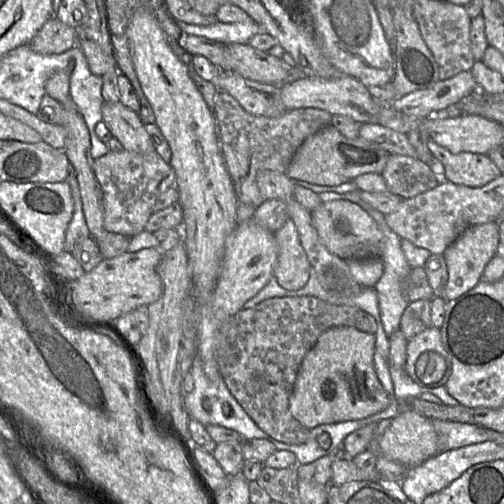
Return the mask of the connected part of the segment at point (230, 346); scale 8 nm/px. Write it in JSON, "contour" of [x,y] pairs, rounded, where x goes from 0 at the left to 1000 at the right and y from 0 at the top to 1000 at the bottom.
{"contour":[[[623,587],[536,591],[498,613],[476,615],[435,645],[427,712],[438,748],[494,827],[544,871],[573,883],[611,873],[615,851],[581,827],[573,790],[607,702],[639,661],[671,647],[702,649],[730,663],[748,659],[746,635],[728,619]]]}

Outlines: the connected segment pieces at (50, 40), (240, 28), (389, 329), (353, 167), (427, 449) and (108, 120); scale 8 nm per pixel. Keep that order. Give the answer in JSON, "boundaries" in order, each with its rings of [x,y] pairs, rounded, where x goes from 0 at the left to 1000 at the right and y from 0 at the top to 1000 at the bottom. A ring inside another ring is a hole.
{"boundaries":[[[[103,34],[65,71],[56,89],[63,99],[81,107],[115,107],[151,91],[157,77],[157,58]]],[[[504,40],[490,46],[425,46],[413,52],[371,48],[355,42],[357,58],[371,67],[405,73],[442,87],[490,87],[504,69],[524,63]]],[[[712,375],[687,381],[681,385],[671,385],[665,381],[633,383],[635,395],[639,397],[641,403],[685,395],[694,401],[710,405],[732,423],[732,427],[746,438],[748,446],[760,460],[762,484],[760,484],[760,500],[754,512],[758,514],[762,526],[762,540],[758,550],[744,563],[742,573],[746,575],[750,585],[752,617],[760,653],[764,655],[768,667],[774,669],[784,657],[794,653],[798,623],[813,603],[813,599],[808,595],[804,587],[802,573],[815,532],[808,522],[808,516],[796,490],[798,474],[772,452],[772,448],[764,438],[764,427],[740,415],[730,403],[720,399],[714,385],[716,377]]],[[[653,248],[603,280],[573,325],[567,347],[575,355],[625,367],[671,369],[702,359],[720,345],[756,345],[768,325],[772,308],[772,302],[744,286],[712,272],[692,276],[677,266],[671,256]]],[[[802,813],[774,831],[772,843],[746,871],[750,899],[774,913],[796,917],[808,933],[841,919],[871,897],[871,873],[857,833],[819,813]]],[[[206,202],[202,240],[252,300],[292,306],[308,298],[304,280],[274,224],[236,202]]]]}

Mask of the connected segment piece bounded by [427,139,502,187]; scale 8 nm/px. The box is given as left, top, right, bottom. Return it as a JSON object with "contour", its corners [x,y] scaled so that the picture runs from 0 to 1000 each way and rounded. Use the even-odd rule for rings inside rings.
{"contour":[[[857,276],[849,278],[847,294],[879,325],[883,351],[891,361],[929,371],[954,371],[996,345],[966,306],[899,306]]]}

